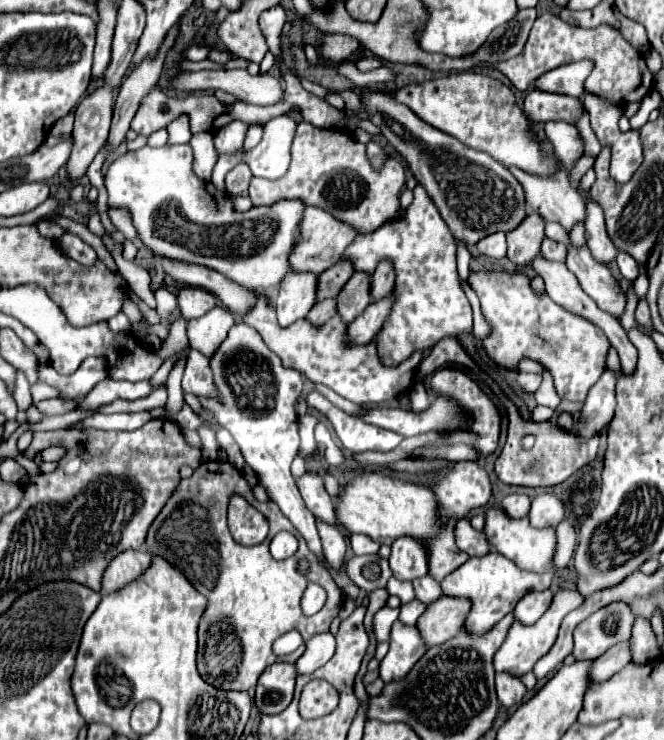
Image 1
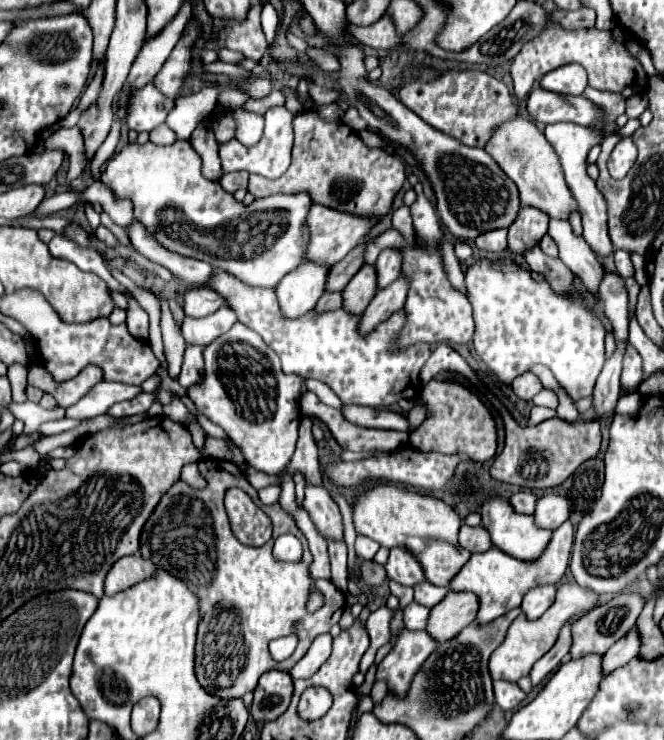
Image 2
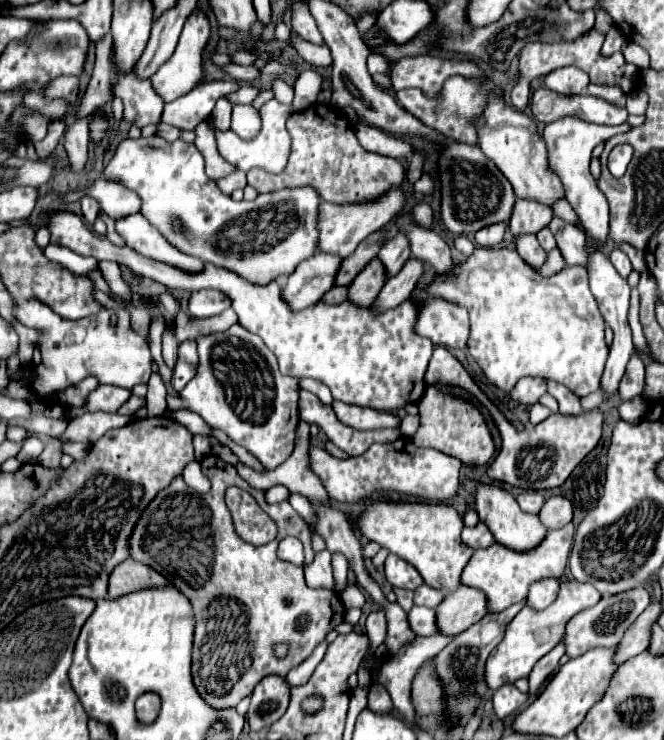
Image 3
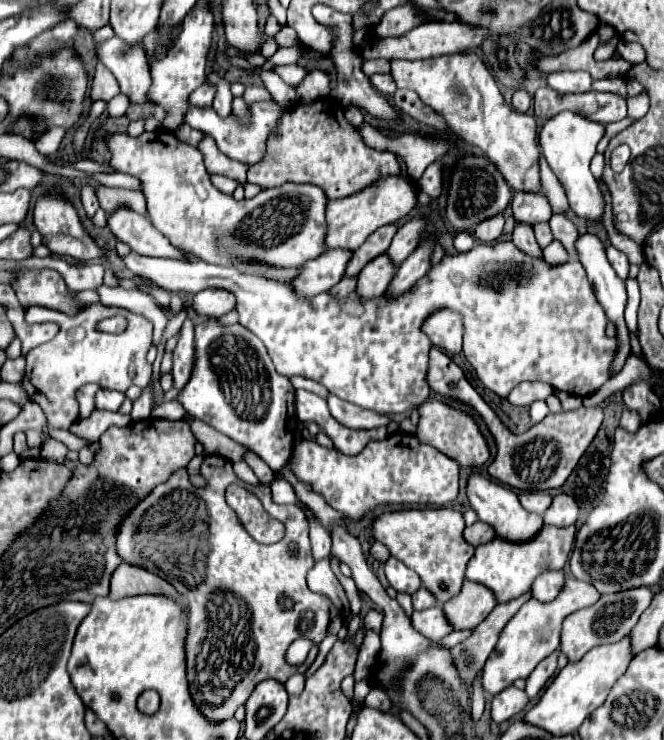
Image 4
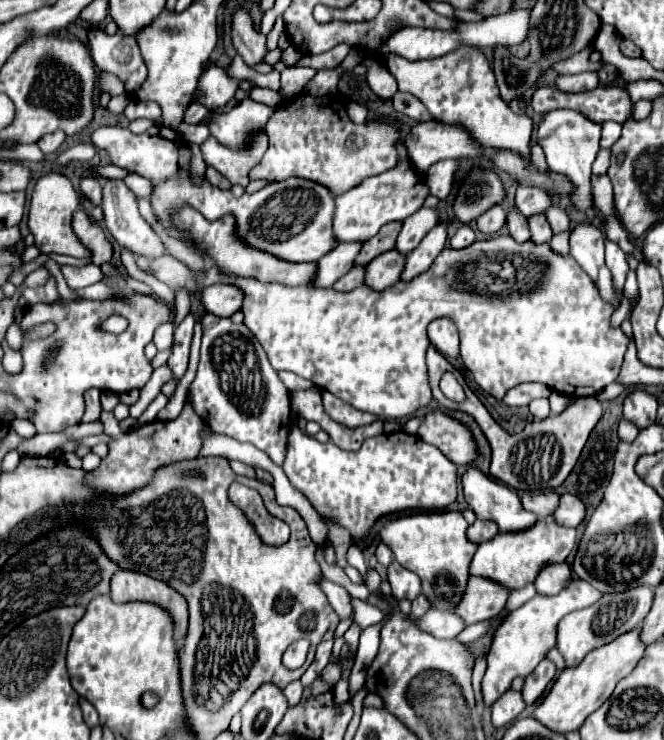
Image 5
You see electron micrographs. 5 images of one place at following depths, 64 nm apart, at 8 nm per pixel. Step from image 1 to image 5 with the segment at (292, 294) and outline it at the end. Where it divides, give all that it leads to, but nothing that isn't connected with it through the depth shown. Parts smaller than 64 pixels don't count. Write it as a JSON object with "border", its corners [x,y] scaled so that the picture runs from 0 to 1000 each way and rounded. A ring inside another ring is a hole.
{"border":[[[515,327],[491,346],[479,351],[479,370],[473,378],[476,389],[497,389],[509,376],[515,376],[530,359],[539,346],[545,327]]]}

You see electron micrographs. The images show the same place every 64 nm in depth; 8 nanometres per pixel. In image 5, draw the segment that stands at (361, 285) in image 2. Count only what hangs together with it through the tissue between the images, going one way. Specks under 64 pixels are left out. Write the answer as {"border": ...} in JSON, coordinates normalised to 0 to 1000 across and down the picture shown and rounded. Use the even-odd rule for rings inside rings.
{"border":[[[584,338],[551,359],[548,381],[563,392],[581,392],[605,376],[608,357],[611,357],[611,343],[599,343],[599,338]]]}

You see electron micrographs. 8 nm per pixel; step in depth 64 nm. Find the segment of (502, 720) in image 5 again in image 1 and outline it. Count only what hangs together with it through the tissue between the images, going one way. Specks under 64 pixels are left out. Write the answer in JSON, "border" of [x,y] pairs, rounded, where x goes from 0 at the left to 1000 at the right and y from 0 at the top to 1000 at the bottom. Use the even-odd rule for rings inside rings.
{"border":[[[756,908],[756,911],[747,911],[747,938],[759,957],[771,957],[786,949],[792,930],[780,916]]]}

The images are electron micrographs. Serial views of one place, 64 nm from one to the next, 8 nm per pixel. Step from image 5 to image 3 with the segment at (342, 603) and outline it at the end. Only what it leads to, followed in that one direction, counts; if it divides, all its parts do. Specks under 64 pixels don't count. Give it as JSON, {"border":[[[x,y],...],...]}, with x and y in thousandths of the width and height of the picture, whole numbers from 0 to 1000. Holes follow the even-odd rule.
{"border":[[[494,743],[476,749],[473,759],[467,765],[458,768],[461,773],[461,789],[467,795],[491,795],[491,797],[503,797],[503,776],[500,776],[500,749]]]}

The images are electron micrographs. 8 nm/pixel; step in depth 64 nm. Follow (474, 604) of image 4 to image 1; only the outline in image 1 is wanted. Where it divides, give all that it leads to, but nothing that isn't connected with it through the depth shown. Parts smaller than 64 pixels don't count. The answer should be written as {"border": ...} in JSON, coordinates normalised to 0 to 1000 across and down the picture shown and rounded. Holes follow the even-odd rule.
{"border":[[[666,805],[660,814],[648,816],[633,832],[627,849],[645,873],[660,873],[675,868],[702,843],[702,830],[708,830],[705,808],[675,808]]]}

